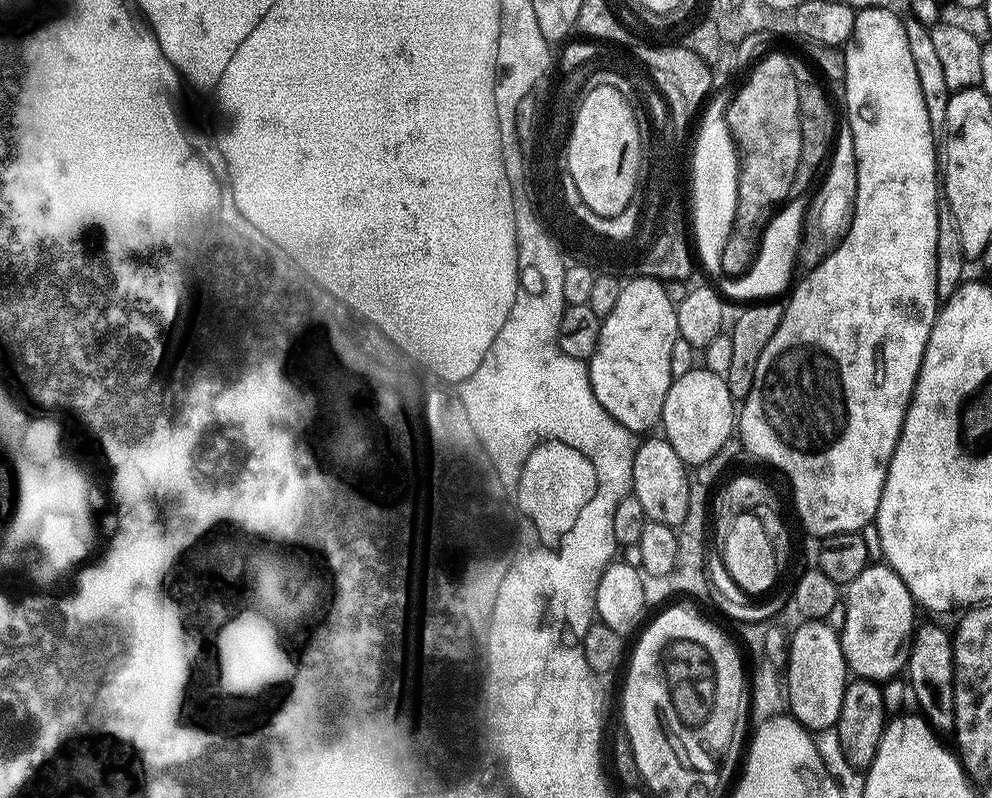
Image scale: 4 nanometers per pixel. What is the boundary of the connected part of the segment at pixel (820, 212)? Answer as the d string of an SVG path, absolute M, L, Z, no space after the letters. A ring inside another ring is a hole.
M846 120L839 123L825 174L814 200L812 198L807 207L803 243L798 257L799 267L805 271L819 266L841 244L853 224L854 206L857 204L857 158L854 154L853 130Z

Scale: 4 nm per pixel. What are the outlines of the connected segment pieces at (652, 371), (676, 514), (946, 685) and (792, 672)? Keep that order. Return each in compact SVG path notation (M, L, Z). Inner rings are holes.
M651 276L633 279L621 287L618 306L603 317L598 346L587 365L594 398L618 423L641 434L661 423L666 394L674 379L670 354L680 331L676 305L666 298L663 283Z
M663 438L648 440L636 449L634 470L632 471L632 492L642 502L645 517L653 524L680 525L686 518L688 507L692 501L693 485L688 485L689 465Z
M921 623L912 638L912 653L908 656L906 680L910 685L919 711L937 733L951 733L956 726L954 710L954 658L952 657L952 636L936 624Z
M810 620L791 633L786 648L786 708L801 726L813 734L835 728L849 679L848 664L835 627L832 629L824 620Z

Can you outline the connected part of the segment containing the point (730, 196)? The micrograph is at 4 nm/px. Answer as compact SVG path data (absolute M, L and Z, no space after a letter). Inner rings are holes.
M711 104L703 109L704 117L701 118L700 129L696 132L696 145L693 143L690 148L690 170L692 166L690 232L694 237L694 252L699 263L701 260L706 271L716 274L720 272L722 250L726 246L726 238L736 217L740 161L736 141L732 139L732 132L728 128L725 105Z

